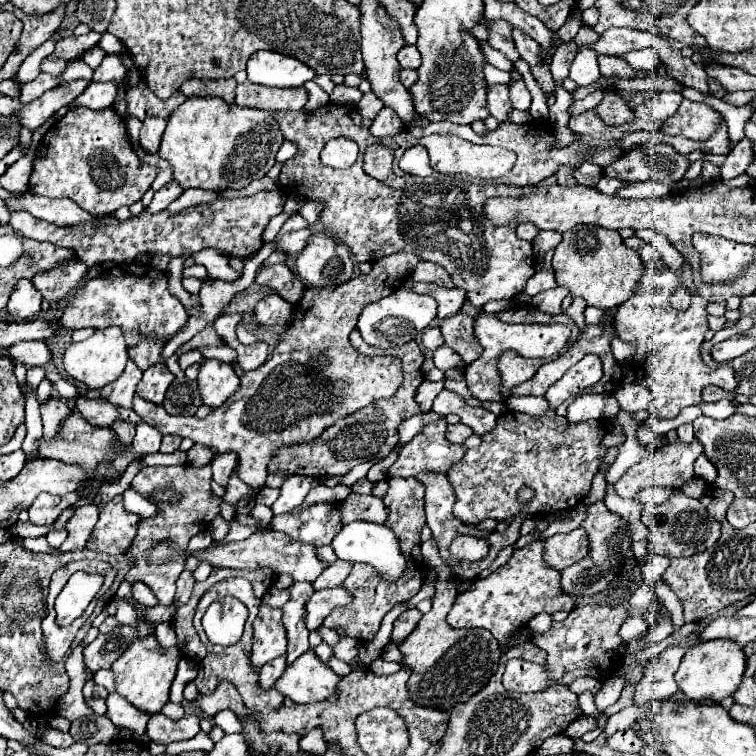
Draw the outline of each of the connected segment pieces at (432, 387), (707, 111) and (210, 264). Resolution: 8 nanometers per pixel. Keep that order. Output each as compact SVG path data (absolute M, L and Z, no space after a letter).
M424 380L420 384L420 388L416 390L416 402L420 404L422 408L422 414L430 412L432 410L432 402L434 402L434 396L444 388L444 382L430 382L430 380Z
M682 100L676 114L662 124L662 134L686 136L690 140L708 140L720 120L720 114L704 102Z
M206 248L206 250L200 250L196 254L192 254L192 258L196 260L196 264L204 264L208 274L212 278L220 278L224 282L234 282L238 280L242 274L234 272L230 266L228 266L228 256L224 256L222 252L218 252L216 248Z

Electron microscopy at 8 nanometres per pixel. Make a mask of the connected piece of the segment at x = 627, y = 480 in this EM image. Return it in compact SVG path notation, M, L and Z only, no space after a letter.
M694 438L694 442L690 442L692 448L684 448L682 444L686 442L670 442L670 444L664 444L660 450L654 450L650 458L634 464L632 468L628 468L628 472L616 482L616 494L622 496L622 498L634 498L636 492L648 488L648 486L664 486L664 488L672 488L672 490L678 490L682 488L688 480L694 478L694 460L704 452L702 444Z

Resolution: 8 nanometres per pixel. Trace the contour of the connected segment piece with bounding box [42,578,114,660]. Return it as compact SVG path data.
M114 578L110 582L104 582L102 590L99 590L98 594L95 596L94 600L86 608L86 612L76 618L72 624L68 626L58 626L56 624L56 612L54 612L54 600L56 600L56 586L50 586L50 592L48 592L48 614L46 618L42 620L42 632L44 632L44 640L46 640L46 650L48 650L48 656L50 660L62 660L66 650L70 648L70 642L74 640L76 632L80 630L80 626L86 622L86 618L92 614L96 601L103 596L104 592L112 586Z

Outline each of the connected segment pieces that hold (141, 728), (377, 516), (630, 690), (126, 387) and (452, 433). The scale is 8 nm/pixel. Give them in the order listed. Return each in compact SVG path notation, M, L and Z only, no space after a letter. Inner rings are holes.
M108 694L106 698L108 704L108 712L106 716L112 720L113 724L119 728L130 728L136 732L136 736L146 732L146 724L150 714L140 712L138 708L132 708L132 704L128 704L120 694Z
M348 494L340 504L342 512L342 524L348 524L352 520L366 520L382 524L388 516L388 508L384 508L384 502L376 496L362 496L362 494Z
M628 684L628 686L626 686L622 690L621 696L618 699L618 701L605 709L604 711L605 715L609 717L626 707L633 705L634 704L633 697L635 690L636 690L635 685Z
M130 360L126 370L122 372L122 376L118 380L114 380L112 384L108 384L108 388L100 388L100 390L88 390L84 397L86 399L106 398L112 404L124 406L124 408L132 408L132 396L136 392L136 384L142 378L142 370Z
M460 422L448 426L448 430L446 430L446 440L452 442L452 444L462 444L468 436L472 436L472 428L468 428Z

